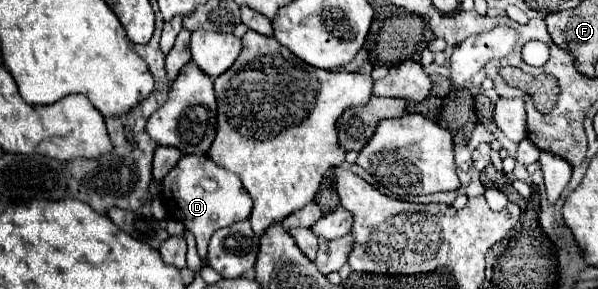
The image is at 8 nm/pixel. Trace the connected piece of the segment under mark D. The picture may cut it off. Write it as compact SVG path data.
M185 155L179 163L163 177L161 203L167 207L169 215L185 225L195 235L199 257L207 257L207 245L211 235L235 221L245 221L251 215L251 197L237 175L223 171L209 155Z

